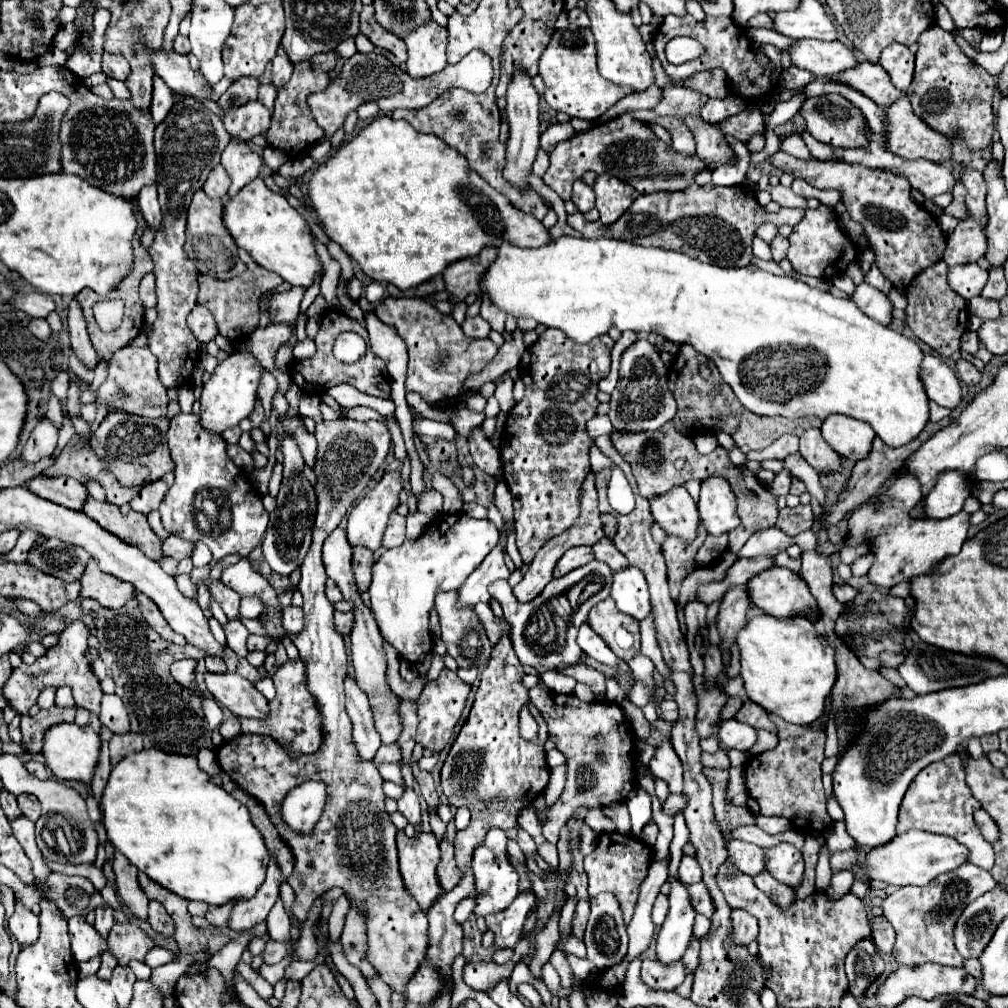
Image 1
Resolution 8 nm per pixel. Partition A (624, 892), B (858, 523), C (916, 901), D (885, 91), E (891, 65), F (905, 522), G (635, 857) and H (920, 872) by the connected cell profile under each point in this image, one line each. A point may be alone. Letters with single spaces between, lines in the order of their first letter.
A G
B F
C
D
E
H

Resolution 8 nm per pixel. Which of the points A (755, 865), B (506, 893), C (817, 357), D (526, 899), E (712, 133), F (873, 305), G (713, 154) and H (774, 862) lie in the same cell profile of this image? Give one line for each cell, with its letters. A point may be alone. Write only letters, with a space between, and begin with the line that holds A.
A
B
C
D
E G
F
H

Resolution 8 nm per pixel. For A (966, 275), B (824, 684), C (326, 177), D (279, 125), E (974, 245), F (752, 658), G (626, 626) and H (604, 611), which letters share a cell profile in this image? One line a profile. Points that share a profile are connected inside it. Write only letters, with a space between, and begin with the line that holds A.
A
B F
C
D
E
G H

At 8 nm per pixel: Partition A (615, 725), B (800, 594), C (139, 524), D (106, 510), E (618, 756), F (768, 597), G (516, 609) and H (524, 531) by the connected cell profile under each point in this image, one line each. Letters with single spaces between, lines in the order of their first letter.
A E
B F
C D
G
H

